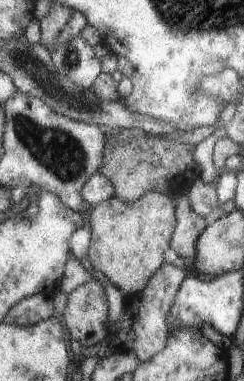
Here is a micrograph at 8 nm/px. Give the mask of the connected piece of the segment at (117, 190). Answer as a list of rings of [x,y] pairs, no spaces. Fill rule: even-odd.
[[[141,129],[119,130],[115,131],[115,133],[105,135],[103,159],[101,159],[101,165],[99,165],[97,172],[109,180],[111,187],[113,187],[113,196],[117,197],[119,201],[131,203],[131,201],[135,201],[140,195],[148,191],[157,191],[168,195],[173,193],[173,197],[175,198],[177,196],[176,193],[179,193],[181,189],[187,187],[187,183],[191,185],[199,177],[199,171],[195,169],[197,167],[199,170],[199,167],[192,158],[193,150],[194,145],[180,141],[172,141],[168,136],[159,137],[156,134],[145,133]]]

